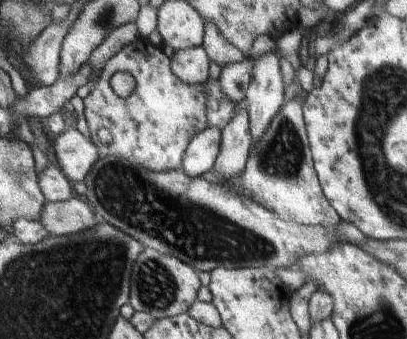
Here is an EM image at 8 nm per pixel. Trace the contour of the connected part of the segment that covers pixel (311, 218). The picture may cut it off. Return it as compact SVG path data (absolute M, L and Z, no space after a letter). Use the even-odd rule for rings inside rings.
M299 100L286 103L264 137L255 142L246 171L231 181L243 189L243 195L251 197L283 220L329 230L335 230L343 221L323 192L310 147L303 103Z

